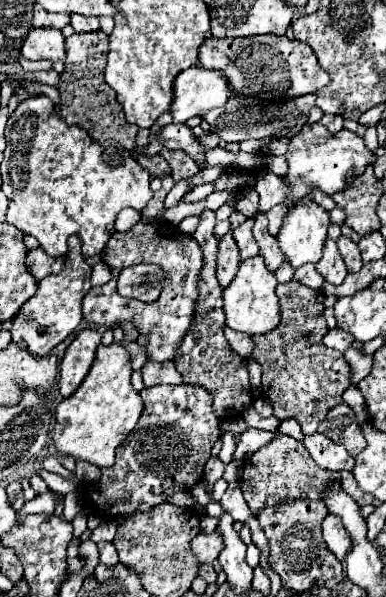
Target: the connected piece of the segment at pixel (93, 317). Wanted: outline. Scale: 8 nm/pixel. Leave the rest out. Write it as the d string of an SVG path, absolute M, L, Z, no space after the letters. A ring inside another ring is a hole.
M148 221L148 223L136 223L126 233L114 233L104 249L104 261L112 269L124 269L136 263L158 263L166 271L164 289L156 303L148 305L134 299L124 299L117 292L117 282L112 278L100 289L90 289L84 297L84 319L94 325L106 325L112 327L122 321L132 321L138 331L146 337L146 353L154 361L174 361L176 353L180 349L180 343L184 335L188 335L188 329L194 321L196 313L196 299L198 299L198 279L204 265L204 255L198 245L198 241L192 235L182 233L180 229L174 229L172 225L164 221Z

